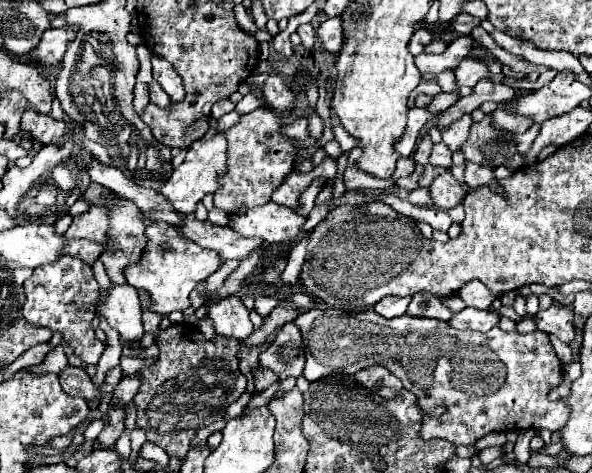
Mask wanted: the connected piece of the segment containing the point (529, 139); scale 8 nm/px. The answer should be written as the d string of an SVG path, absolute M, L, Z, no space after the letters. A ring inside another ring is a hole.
M534 123L534 126L528 132L516 134L514 136L514 143L519 153L525 154L532 147L533 141L540 132L541 124Z

